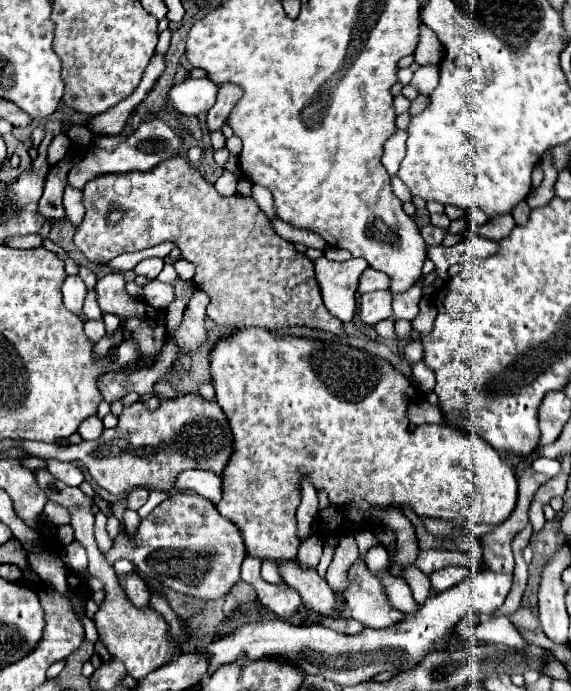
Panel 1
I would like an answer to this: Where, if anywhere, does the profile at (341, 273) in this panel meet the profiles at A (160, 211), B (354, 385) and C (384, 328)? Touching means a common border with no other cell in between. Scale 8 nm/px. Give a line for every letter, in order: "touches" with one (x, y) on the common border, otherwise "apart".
A: touches (321, 295)
B: apart
C: apart

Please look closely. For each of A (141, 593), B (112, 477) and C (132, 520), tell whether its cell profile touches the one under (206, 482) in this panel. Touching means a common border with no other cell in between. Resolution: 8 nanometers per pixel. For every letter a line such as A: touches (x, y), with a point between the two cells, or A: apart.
A: apart
B: touches (195, 468)
C: apart

